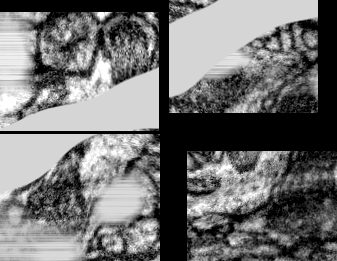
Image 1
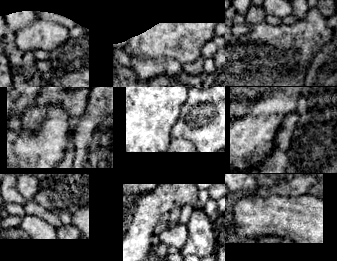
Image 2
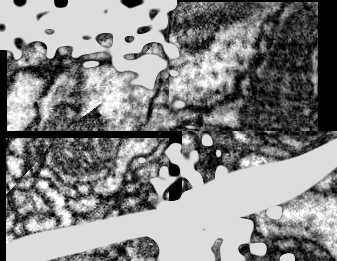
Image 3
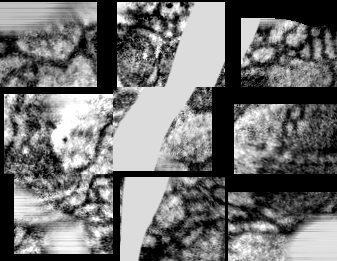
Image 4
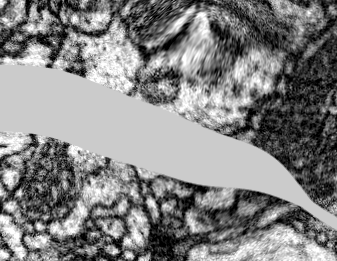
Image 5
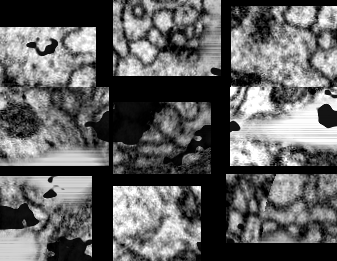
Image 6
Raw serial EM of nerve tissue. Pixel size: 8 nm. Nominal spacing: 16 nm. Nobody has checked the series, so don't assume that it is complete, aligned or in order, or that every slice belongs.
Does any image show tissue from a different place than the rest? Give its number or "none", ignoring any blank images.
6

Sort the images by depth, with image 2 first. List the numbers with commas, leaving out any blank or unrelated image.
2, 5, 3, 1, 4

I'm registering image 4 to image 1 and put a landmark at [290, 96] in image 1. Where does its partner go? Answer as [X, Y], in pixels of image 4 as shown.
[317, 109]

